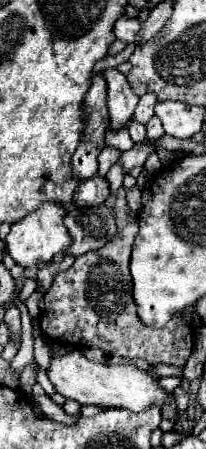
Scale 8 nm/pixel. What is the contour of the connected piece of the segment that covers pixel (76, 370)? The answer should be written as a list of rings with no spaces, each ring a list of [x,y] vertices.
[[[73,350],[61,358],[51,360],[51,366],[47,370],[55,390],[63,394],[65,398],[77,400],[81,406],[91,404],[99,408],[125,408],[133,414],[145,412],[147,408],[163,408],[163,404],[171,398],[171,392],[165,392],[159,386],[159,378],[147,374],[133,362],[121,362],[121,364],[101,364],[91,362],[83,356],[81,350]]]

